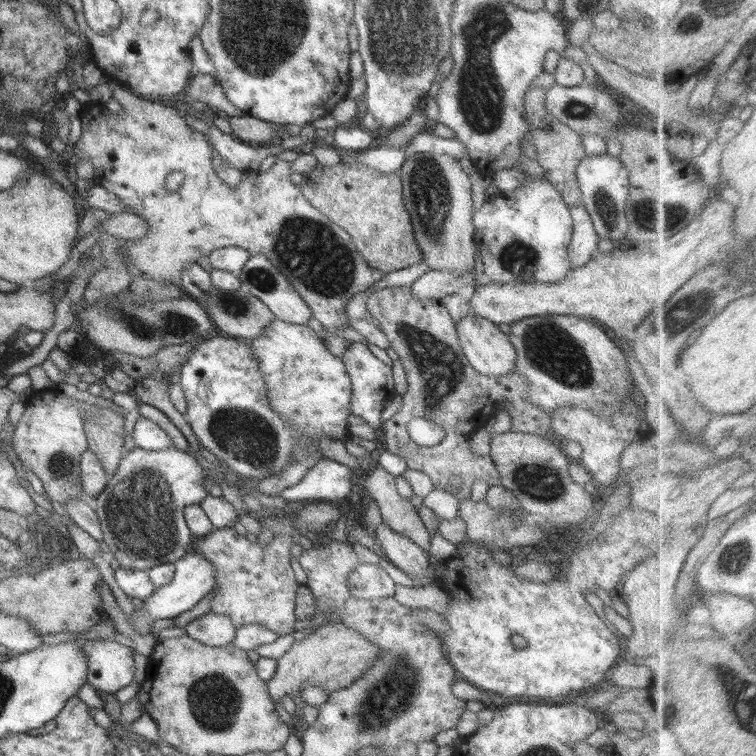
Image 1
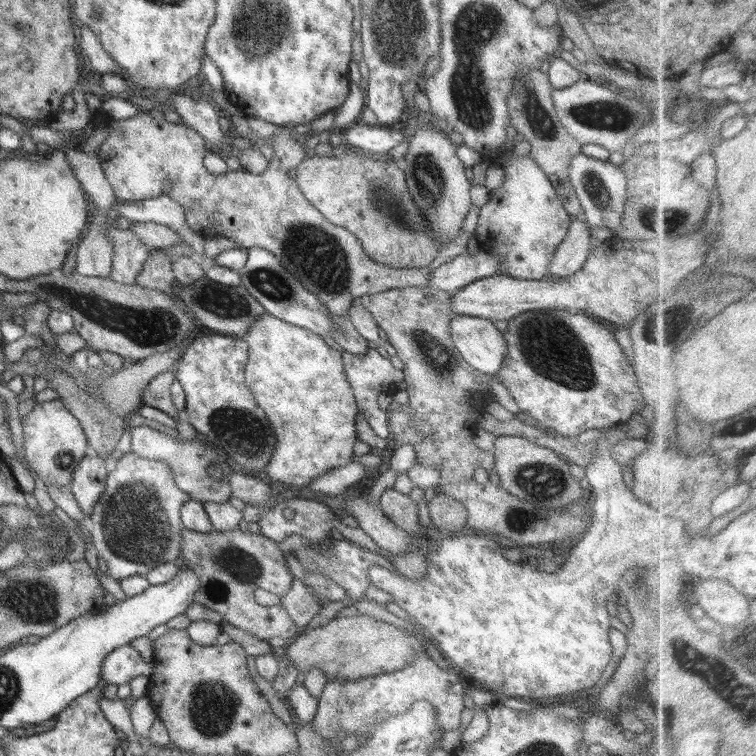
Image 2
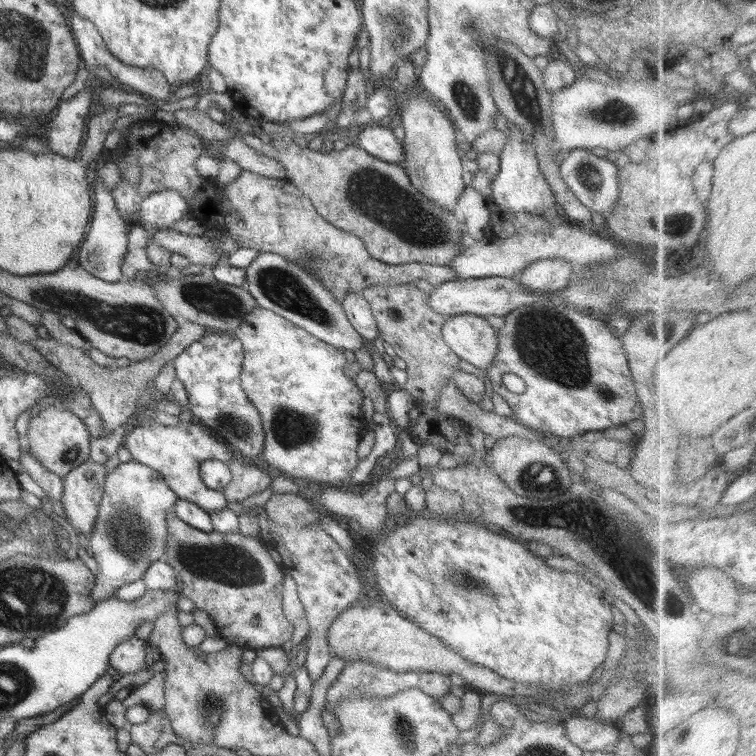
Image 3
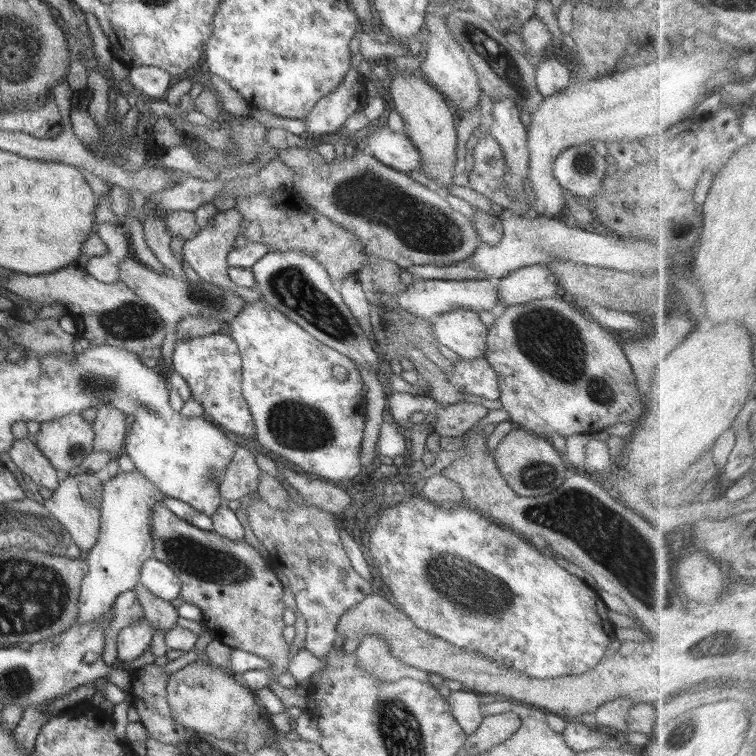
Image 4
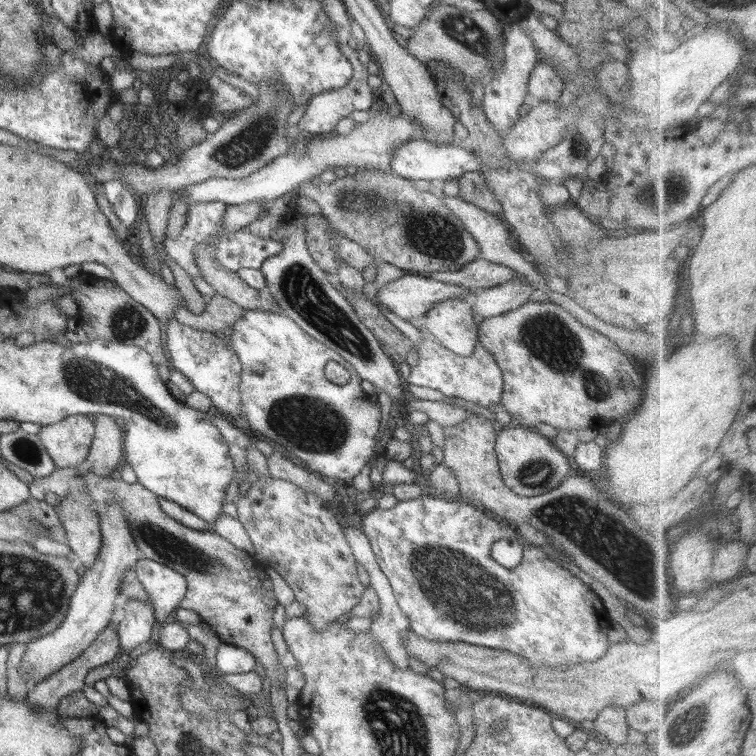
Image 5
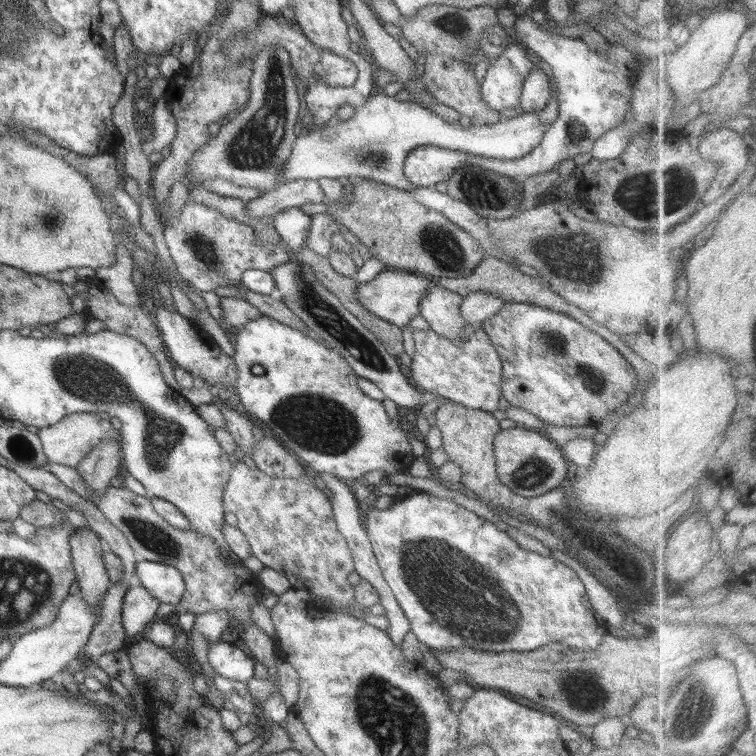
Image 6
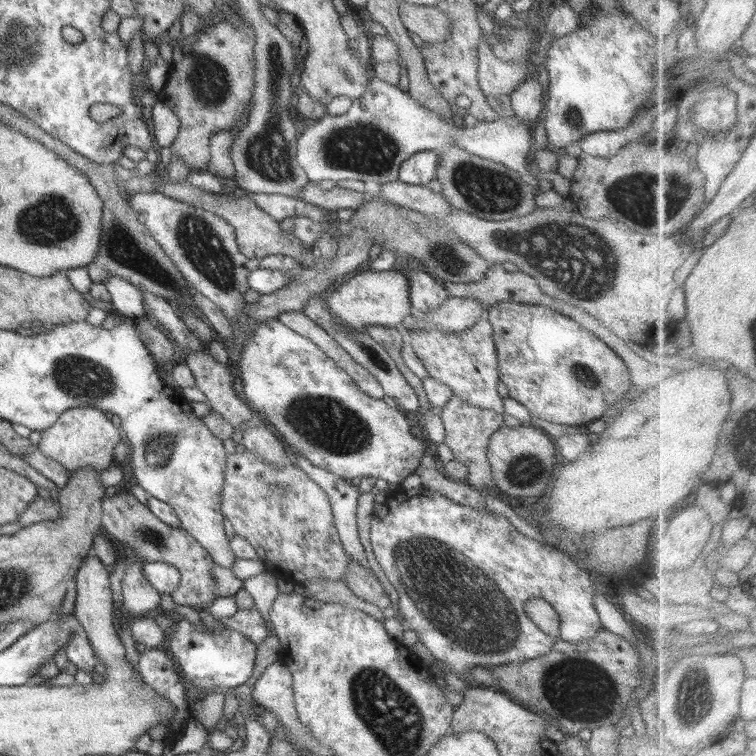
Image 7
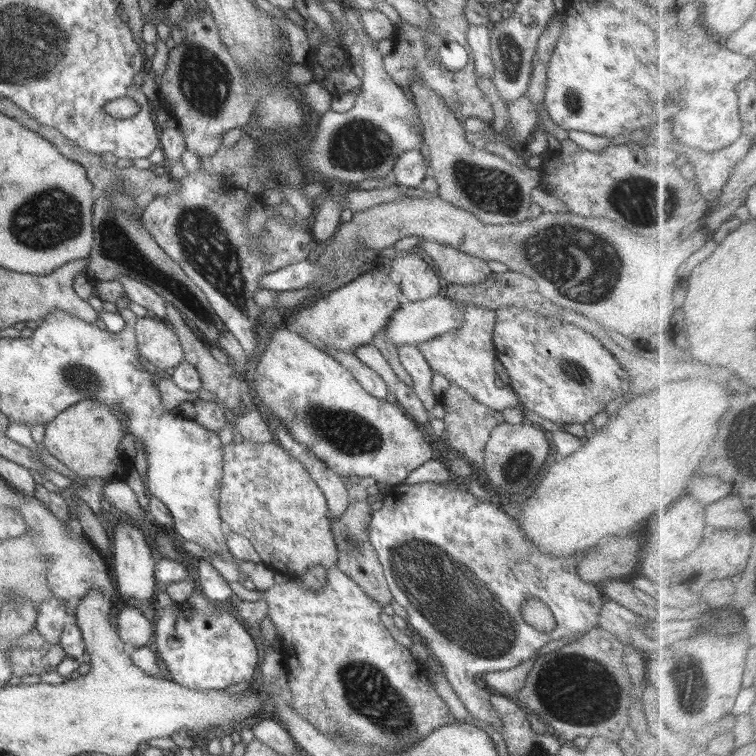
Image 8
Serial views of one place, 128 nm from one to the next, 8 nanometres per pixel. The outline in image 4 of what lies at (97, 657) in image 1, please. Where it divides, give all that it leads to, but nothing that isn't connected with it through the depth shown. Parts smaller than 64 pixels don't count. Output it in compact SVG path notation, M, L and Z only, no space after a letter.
M139 618L133 626L123 628L117 636L117 657L126 663L136 660L149 648L154 633L152 624L144 618Z

